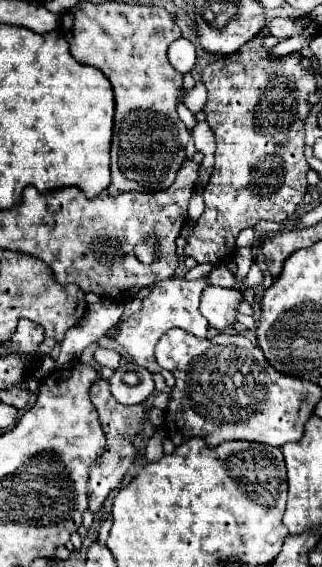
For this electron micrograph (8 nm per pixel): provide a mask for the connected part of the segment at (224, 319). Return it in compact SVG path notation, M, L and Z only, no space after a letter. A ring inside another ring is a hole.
M207 285L201 295L199 308L211 327L215 327L217 331L225 331L235 323L235 307L239 301L243 301L243 295L237 289Z

